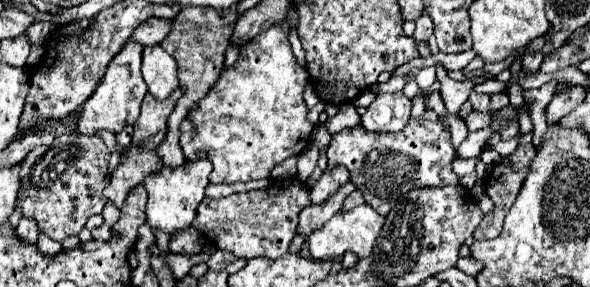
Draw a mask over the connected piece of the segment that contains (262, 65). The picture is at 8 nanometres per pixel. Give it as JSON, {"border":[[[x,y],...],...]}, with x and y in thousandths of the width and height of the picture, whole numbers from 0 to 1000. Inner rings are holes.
{"border":[[[488,77],[464,84],[451,111],[441,111],[407,167],[403,209],[376,244],[369,286],[356,321],[319,390],[305,432],[305,509],[315,551],[329,551],[336,523],[349,523],[363,571],[356,606],[359,641],[393,641],[420,627],[458,620],[468,571],[492,544],[505,544],[529,481],[532,432],[522,418],[522,376],[515,362],[512,321],[522,293],[522,251],[502,216],[492,146],[488,146]]]}

